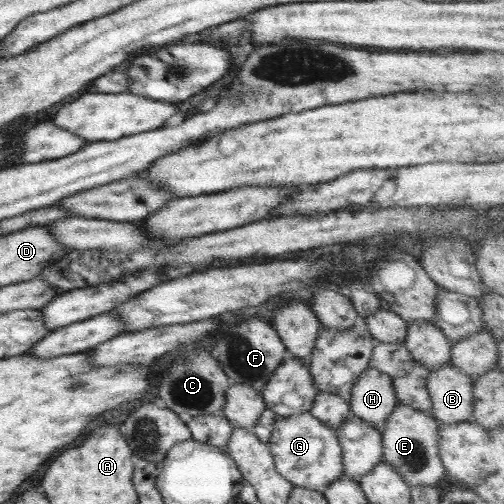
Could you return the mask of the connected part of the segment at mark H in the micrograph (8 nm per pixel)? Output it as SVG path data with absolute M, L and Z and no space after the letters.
M368 366L353 384L350 394L351 414L369 422L382 433L397 402L392 378Z

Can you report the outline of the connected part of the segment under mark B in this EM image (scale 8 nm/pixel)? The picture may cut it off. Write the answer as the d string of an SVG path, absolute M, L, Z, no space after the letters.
M452 362L430 371L427 389L432 407L430 414L440 425L472 419L474 378L460 373Z

